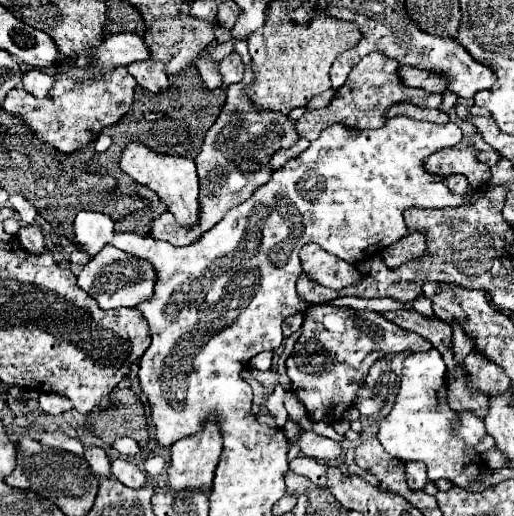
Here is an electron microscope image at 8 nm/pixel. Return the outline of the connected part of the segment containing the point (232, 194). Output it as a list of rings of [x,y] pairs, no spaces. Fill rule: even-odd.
[[[239,38],[233,40],[233,46],[243,64],[245,64],[245,78],[239,84],[231,84],[225,88],[227,92],[227,102],[217,118],[217,122],[207,130],[203,148],[199,156],[195,158],[197,164],[197,174],[199,174],[199,188],[201,188],[201,222],[195,230],[183,230],[179,222],[173,218],[171,212],[165,212],[161,218],[157,218],[151,224],[151,234],[159,240],[167,240],[173,246],[189,246],[195,242],[201,234],[205,234],[209,228],[213,228],[233,206],[241,204],[247,200],[259,186],[267,184],[271,180],[271,156],[281,150],[281,148],[291,148],[297,140],[299,134],[295,130],[295,122],[281,112],[273,110],[259,110],[251,98],[247,96],[247,90],[253,86],[253,62],[251,54],[247,50],[247,40]]]

